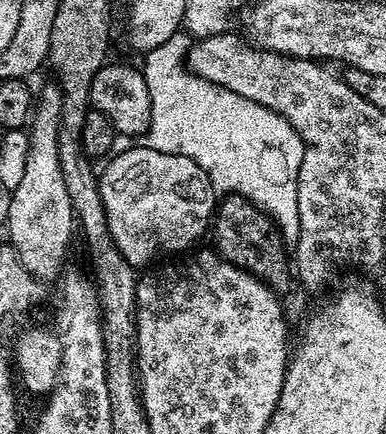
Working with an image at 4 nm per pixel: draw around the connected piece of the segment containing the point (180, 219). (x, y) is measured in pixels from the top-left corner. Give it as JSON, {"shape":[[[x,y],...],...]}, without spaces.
{"shape":[[[143,145],[143,147],[132,147],[120,152],[116,157],[111,156],[107,160],[107,167],[103,169],[100,178],[97,178],[96,184],[99,187],[99,193],[101,195],[101,201],[105,209],[105,215],[107,217],[107,226],[109,227],[109,233],[120,253],[129,261],[129,263],[135,267],[141,267],[153,264],[154,259],[158,259],[164,255],[170,255],[176,253],[188,246],[190,246],[196,239],[200,238],[202,233],[209,228],[211,224],[213,214],[216,209],[216,191],[207,177],[207,173],[200,168],[198,164],[191,158],[180,155],[172,155],[168,152],[156,151],[149,145]]]}

